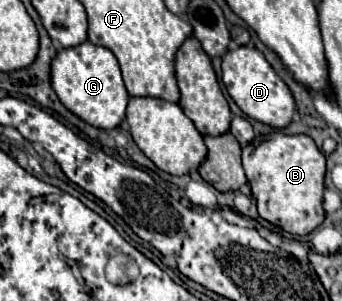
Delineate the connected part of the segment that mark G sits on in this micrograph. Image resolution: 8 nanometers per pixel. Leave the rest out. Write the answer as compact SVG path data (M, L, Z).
M82 42L72 48L62 48L52 58L50 76L52 76L52 88L58 94L60 102L78 118L82 118L86 124L110 130L124 120L124 110L130 94L124 88L118 60L108 48L96 46L92 42Z

